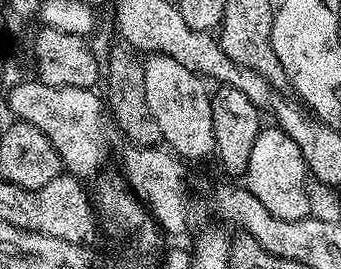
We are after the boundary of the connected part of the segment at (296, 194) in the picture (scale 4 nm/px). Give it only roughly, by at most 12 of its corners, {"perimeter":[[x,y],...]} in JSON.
{"perimeter":[[278,127],[251,147],[245,187],[279,220],[310,216],[308,165]]}

